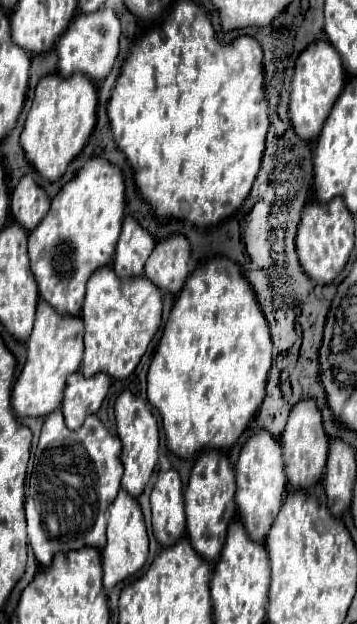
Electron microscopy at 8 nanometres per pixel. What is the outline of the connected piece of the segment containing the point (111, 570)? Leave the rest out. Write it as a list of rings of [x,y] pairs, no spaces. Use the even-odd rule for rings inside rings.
[[[120,490],[118,496],[110,502],[106,510],[108,518],[108,542],[102,550],[102,568],[104,568],[104,588],[110,590],[114,584],[122,582],[136,570],[140,570],[148,558],[148,534],[144,516],[140,510],[140,504],[134,496],[126,494],[126,490]]]

